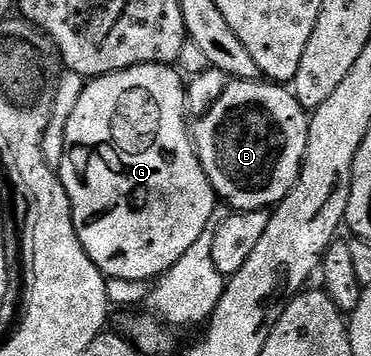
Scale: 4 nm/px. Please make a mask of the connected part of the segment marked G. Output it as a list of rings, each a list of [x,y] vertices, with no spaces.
[[[143,64],[126,70],[118,70],[114,74],[106,74],[89,79],[82,90],[82,96],[78,98],[78,106],[74,106],[74,114],[66,122],[66,142],[64,153],[58,165],[58,175],[66,194],[72,203],[72,217],[76,223],[76,233],[86,250],[88,257],[98,266],[98,270],[104,273],[108,280],[146,280],[155,281],[164,273],[171,270],[176,262],[182,258],[190,246],[198,241],[202,232],[206,230],[206,224],[210,214],[218,203],[216,191],[206,178],[206,174],[200,165],[200,159],[196,156],[196,147],[192,144],[190,124],[184,121],[186,113],[186,84],[180,81],[175,67],[166,64]]]

